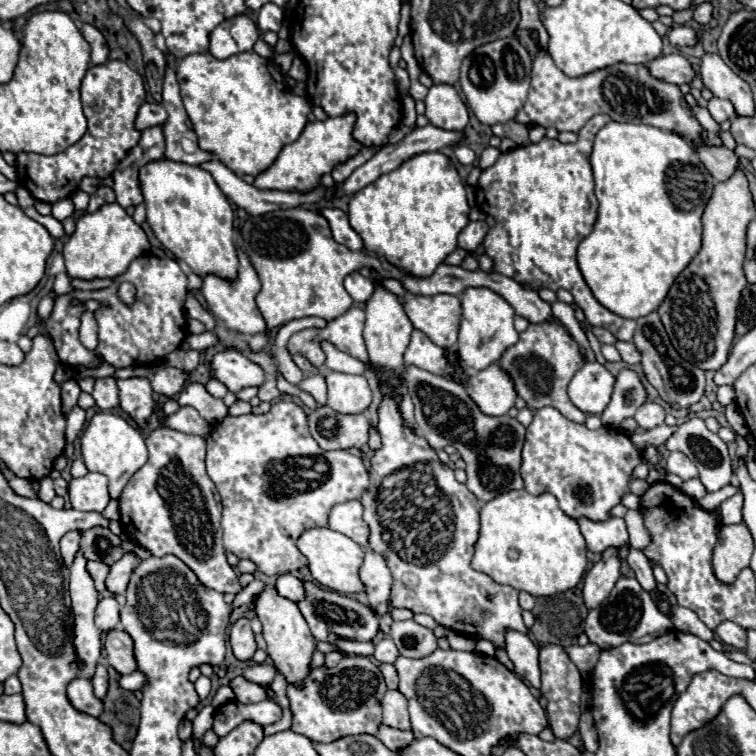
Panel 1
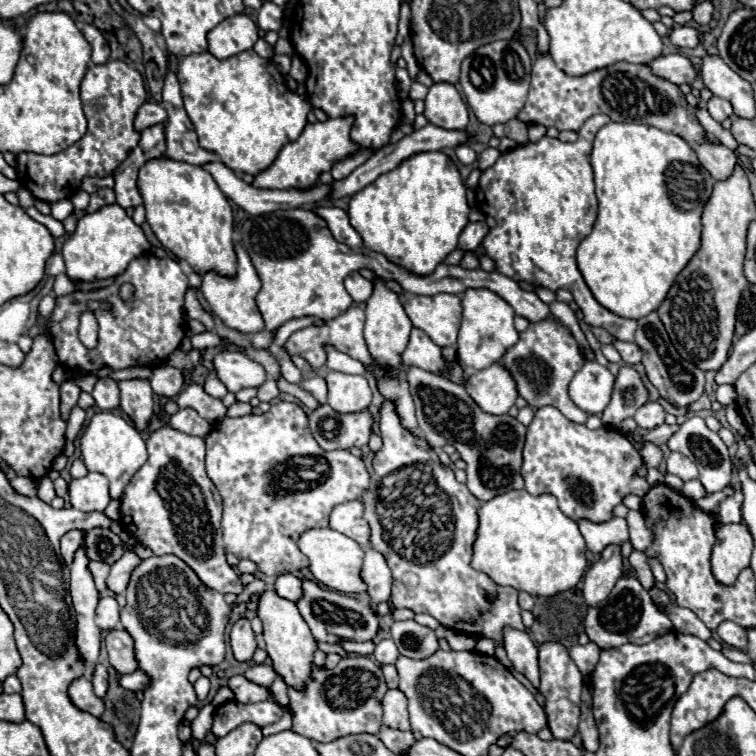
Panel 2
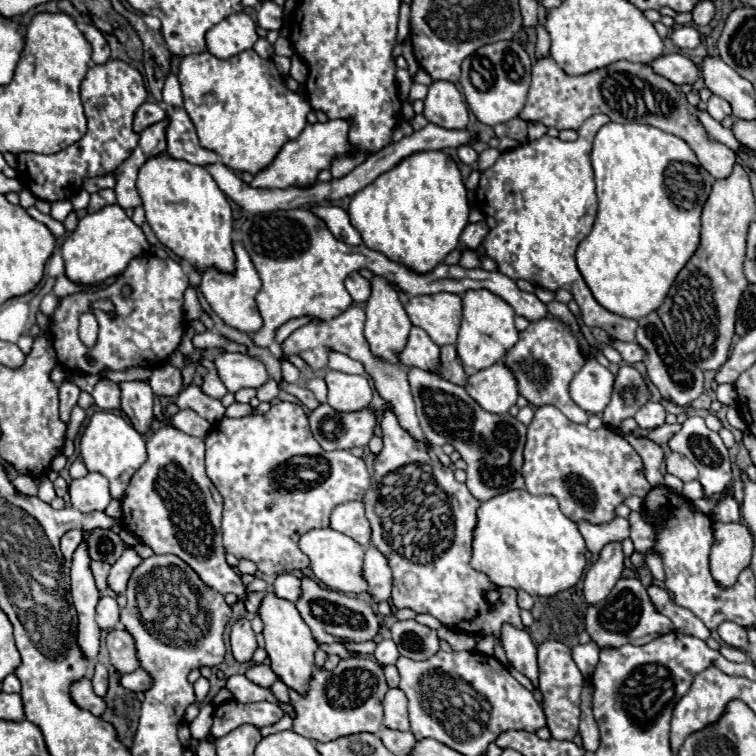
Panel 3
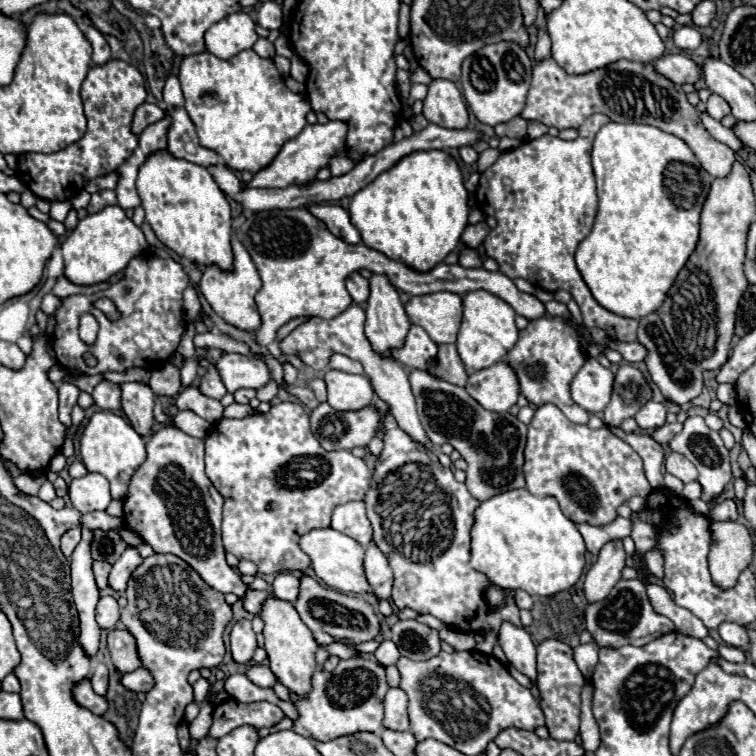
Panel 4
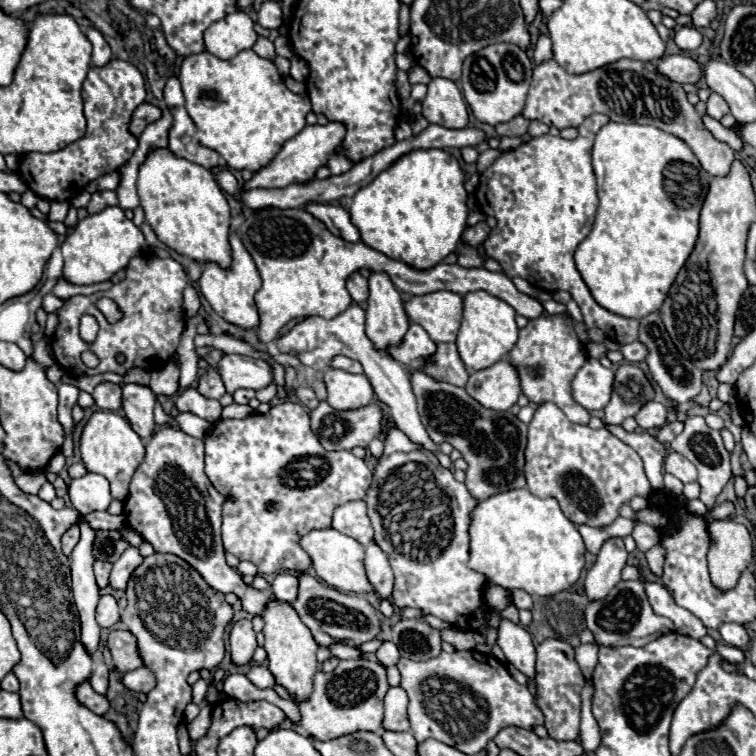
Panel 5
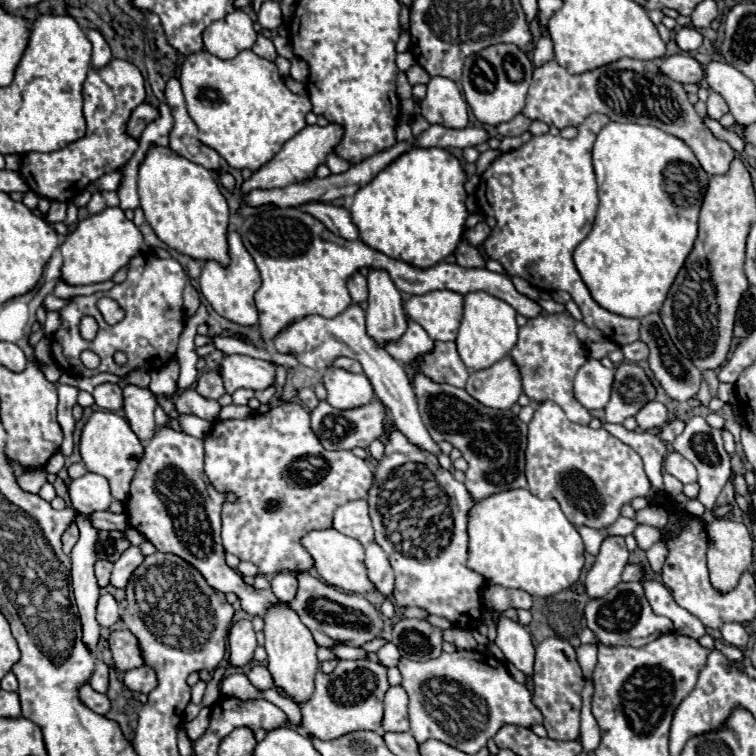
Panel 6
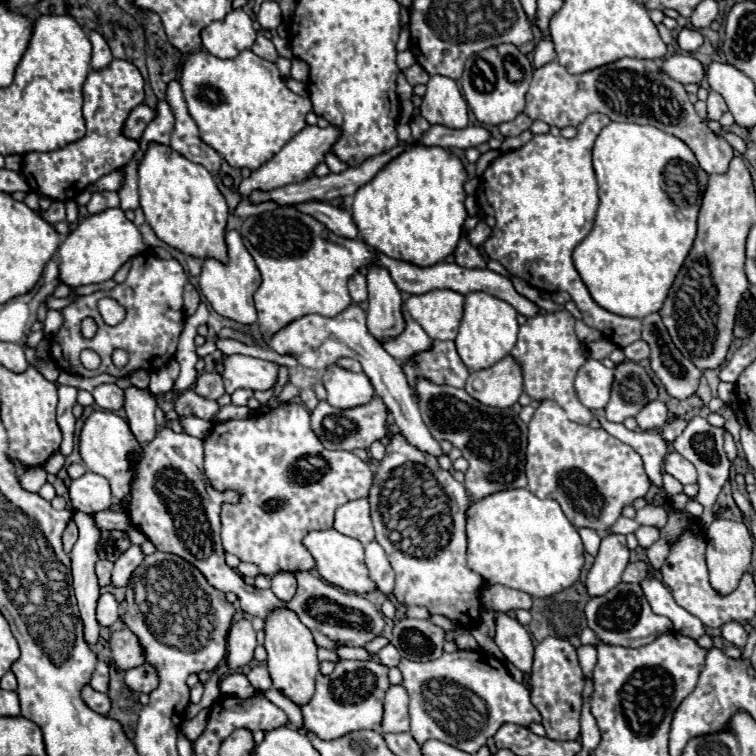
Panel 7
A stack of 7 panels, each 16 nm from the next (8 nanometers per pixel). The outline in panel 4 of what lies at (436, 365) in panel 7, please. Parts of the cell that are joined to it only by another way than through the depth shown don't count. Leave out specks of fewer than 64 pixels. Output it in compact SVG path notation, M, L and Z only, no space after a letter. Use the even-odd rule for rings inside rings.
M442 344L440 352L438 352L438 366L428 372L442 378L442 380L448 380L456 386L464 386L468 376L466 376L466 370L464 370L460 356L456 356L456 354L458 354L456 344Z

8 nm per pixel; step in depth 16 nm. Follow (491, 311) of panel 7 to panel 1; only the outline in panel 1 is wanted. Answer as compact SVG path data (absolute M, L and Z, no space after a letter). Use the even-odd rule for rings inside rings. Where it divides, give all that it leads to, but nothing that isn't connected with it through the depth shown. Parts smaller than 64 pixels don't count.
M466 288L462 294L462 324L458 332L456 350L466 368L482 370L500 360L506 348L516 344L518 332L514 330L512 306L490 288Z

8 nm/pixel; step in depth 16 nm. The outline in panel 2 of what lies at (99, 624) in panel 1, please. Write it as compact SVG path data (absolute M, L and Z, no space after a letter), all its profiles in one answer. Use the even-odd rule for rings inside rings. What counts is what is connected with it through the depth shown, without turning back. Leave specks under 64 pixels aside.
M110 596L100 598L98 608L96 608L96 626L100 630L106 630L106 632L114 630L118 626L118 622L120 622L118 612L120 612L120 606L118 606L118 602L114 598L110 598Z

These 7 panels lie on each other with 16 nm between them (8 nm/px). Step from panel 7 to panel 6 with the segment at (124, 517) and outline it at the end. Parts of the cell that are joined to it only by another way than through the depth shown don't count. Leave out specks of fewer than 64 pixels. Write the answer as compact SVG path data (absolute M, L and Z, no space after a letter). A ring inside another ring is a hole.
M92 512L89 518L98 530L126 530L128 520L126 514L110 514L110 512Z

